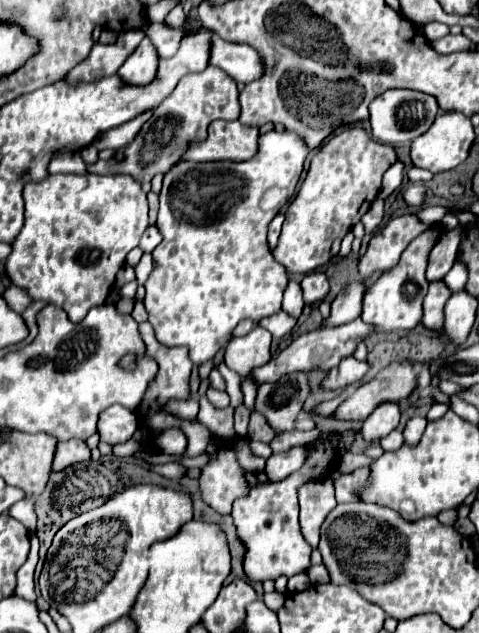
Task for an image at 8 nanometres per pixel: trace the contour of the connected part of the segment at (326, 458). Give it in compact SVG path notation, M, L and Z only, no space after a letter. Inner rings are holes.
M336 431L322 433L318 439L306 445L308 457L300 471L292 473L288 479L278 483L258 483L250 485L246 497L240 497L232 505L234 525L238 529L238 537L244 541L248 553L244 557L244 571L250 581L266 581L276 579L280 575L292 577L310 567L310 543L302 537L298 527L298 487L306 485L310 479L320 481L330 477L334 471L338 453L332 445L332 437Z

